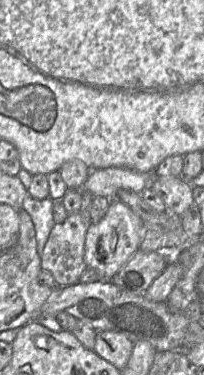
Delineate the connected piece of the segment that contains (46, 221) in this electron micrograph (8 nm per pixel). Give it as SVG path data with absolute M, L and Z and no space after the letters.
M27 195L23 201L22 209L32 218L37 241L37 252L41 258L50 232L55 225L53 219L54 201L49 197L46 199L35 199Z

